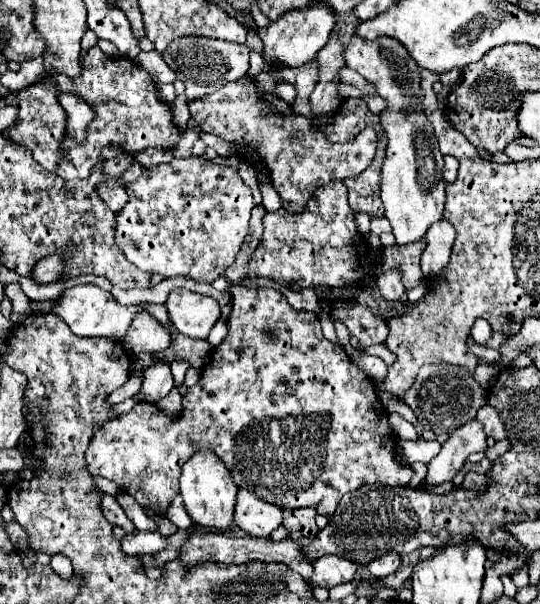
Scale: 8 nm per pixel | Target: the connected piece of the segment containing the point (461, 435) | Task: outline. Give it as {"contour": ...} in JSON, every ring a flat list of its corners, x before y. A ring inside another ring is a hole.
{"contour":[[478,419,458,427,450,433,448,441,442,445,442,451,428,463,428,485,438,485,452,481,452,477,462,469,470,453,486,451,486,433]]}

